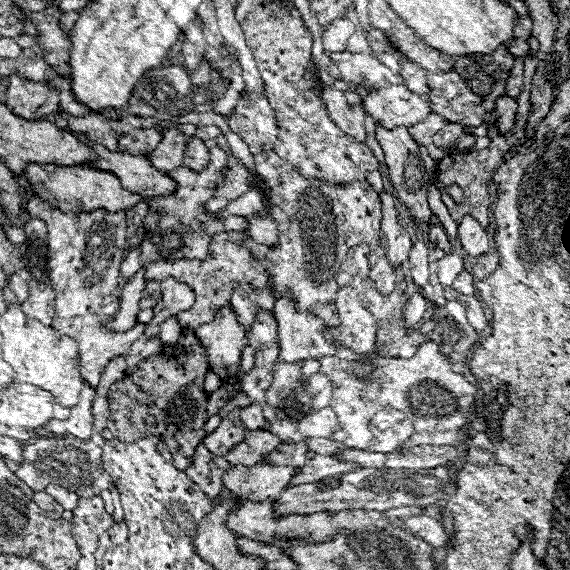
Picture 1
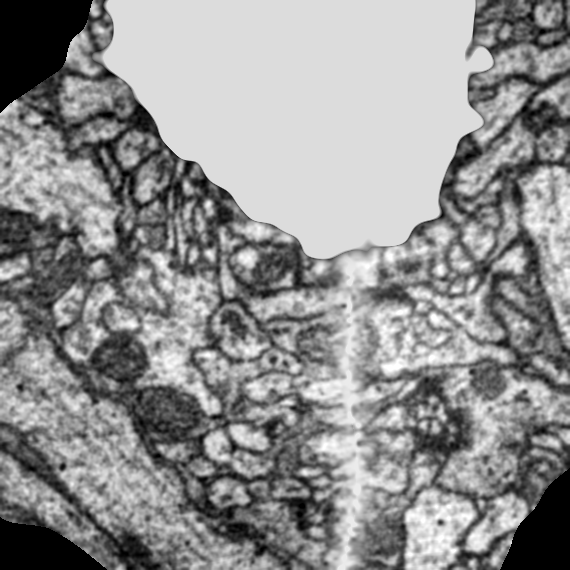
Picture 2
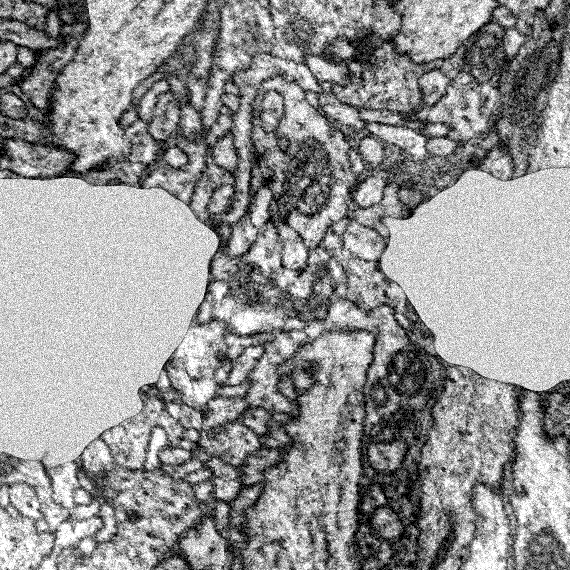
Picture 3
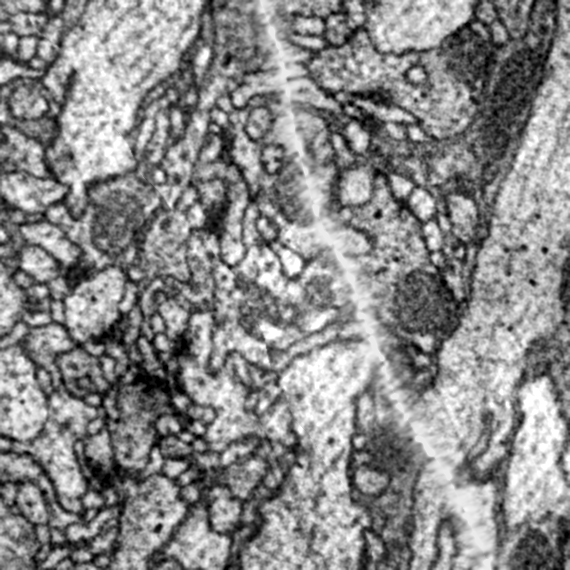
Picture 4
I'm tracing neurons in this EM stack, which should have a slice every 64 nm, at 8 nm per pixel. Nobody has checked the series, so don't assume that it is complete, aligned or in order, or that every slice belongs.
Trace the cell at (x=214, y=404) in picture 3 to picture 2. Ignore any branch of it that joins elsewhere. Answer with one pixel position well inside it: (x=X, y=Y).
(x=186, y=210)

